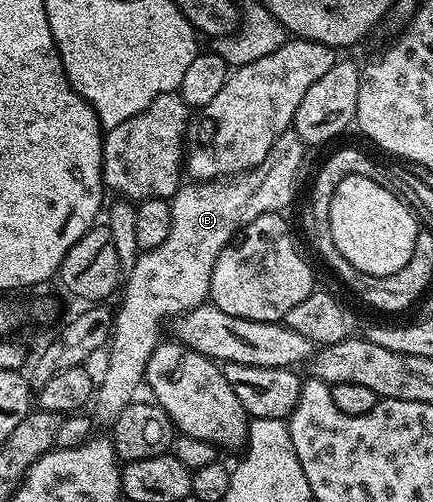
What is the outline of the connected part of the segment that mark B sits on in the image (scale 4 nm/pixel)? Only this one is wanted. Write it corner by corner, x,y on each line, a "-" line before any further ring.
290,131
275,139
271,151
267,151
267,159
263,159
263,163
259,163
256,169
238,173
232,179
185,183
177,190
171,199
171,235
167,235
167,239
163,239
159,247
144,250
138,256
135,267
124,278
123,292
120,294
121,306
116,306
113,331
107,342
109,362
105,365
105,374
99,377
99,384
91,402
91,413
98,426
112,426
119,411
123,411
123,407
127,407
138,396
137,388
142,388
145,379
145,365
151,359
153,349
159,344
157,332
160,331
161,324
206,304
215,259
219,259
229,242
234,240
245,226
259,219
259,215
285,211
292,203
293,192
297,189
297,172
301,169
305,152
305,142
299,139
297,133

